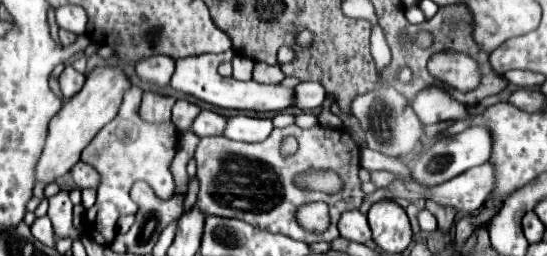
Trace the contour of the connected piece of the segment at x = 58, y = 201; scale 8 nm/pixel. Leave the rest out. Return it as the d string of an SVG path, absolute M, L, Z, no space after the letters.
M61 189L57 195L49 197L49 219L57 237L71 237L79 239L81 231L73 227L73 203L69 199L69 191Z

